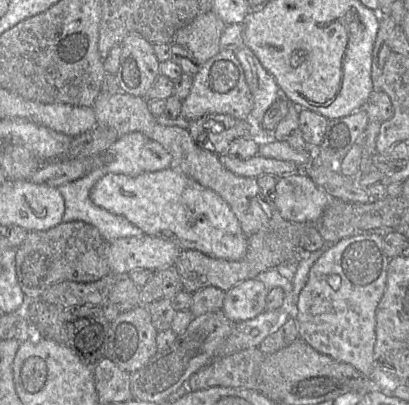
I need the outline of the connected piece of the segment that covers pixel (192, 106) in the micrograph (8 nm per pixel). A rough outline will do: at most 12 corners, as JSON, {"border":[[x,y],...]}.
{"border":[[235,51],[193,76],[188,122],[207,114],[250,119],[252,93]]}

